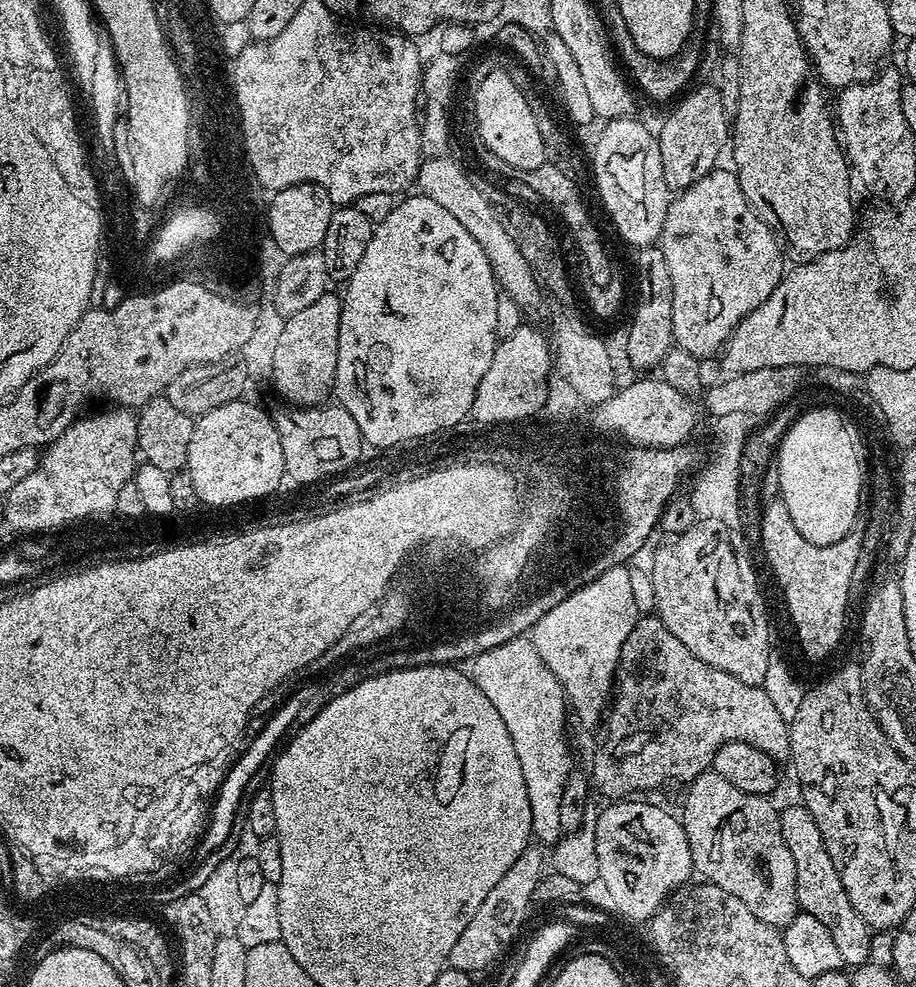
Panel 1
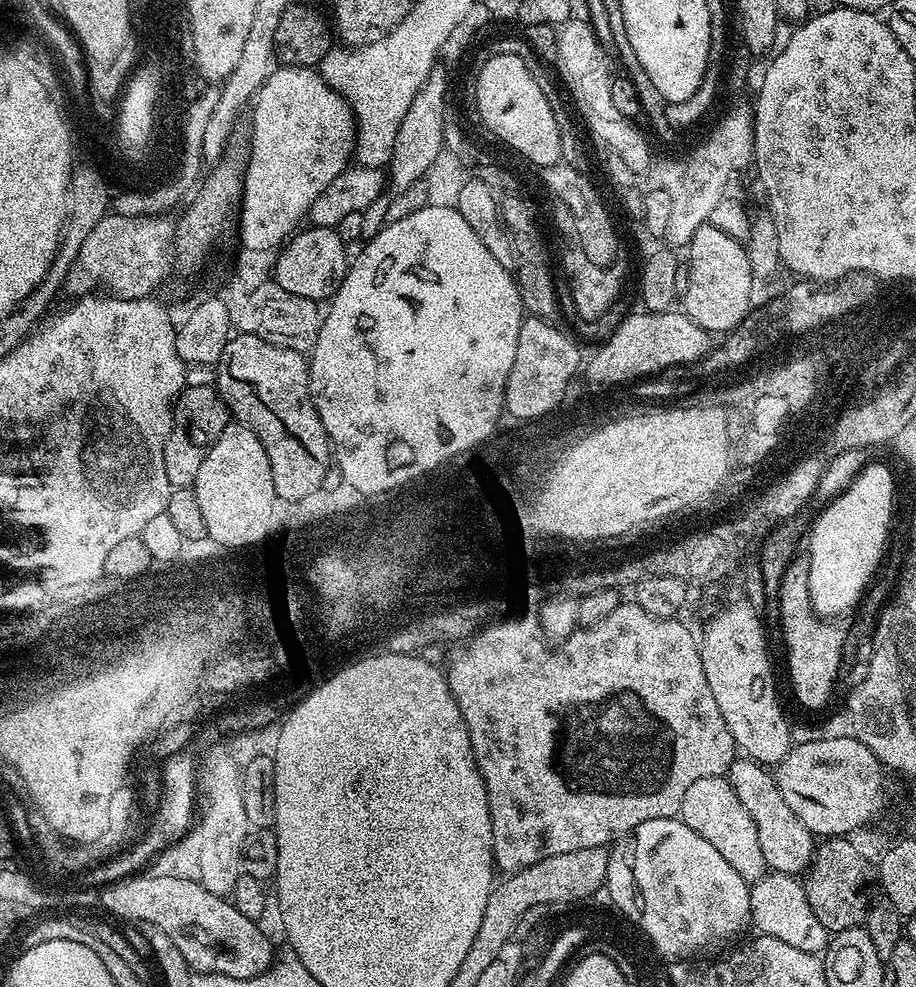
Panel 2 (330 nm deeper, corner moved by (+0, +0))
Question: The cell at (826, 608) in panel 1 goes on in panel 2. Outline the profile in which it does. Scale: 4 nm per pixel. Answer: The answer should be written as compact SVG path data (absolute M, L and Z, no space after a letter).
M797 554L785 568L780 580L780 625L784 628L784 642L788 647L786 666L788 676L792 679L792 692L796 700L804 708L820 708L832 696L832 688L837 687L836 675L838 674L840 662L840 648L842 632L835 628L835 623L816 615L812 599L810 598L810 570L808 569L807 555Z

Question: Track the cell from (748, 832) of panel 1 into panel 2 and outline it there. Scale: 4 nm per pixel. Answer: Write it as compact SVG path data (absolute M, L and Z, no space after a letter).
M724 776L698 778L698 782L693 782L682 798L678 819L706 838L706 842L710 842L710 846L714 846L714 850L718 850L718 854L722 854L722 858L726 858L726 862L738 870L742 879L755 882L769 871L766 858L762 858L762 845L758 843L758 826L754 818L746 814L746 806L742 806L738 794L734 794Z

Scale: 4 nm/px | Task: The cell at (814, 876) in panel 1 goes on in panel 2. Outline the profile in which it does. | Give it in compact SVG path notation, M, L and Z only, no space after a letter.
M737 758L728 767L726 778L734 794L738 794L742 806L746 806L746 814L750 814L758 826L758 843L762 845L762 858L766 858L769 869L789 874L800 874L803 868L805 871L814 859L814 837L802 818L798 818L798 814L786 806L782 790L778 790L776 785L775 775L763 764Z

